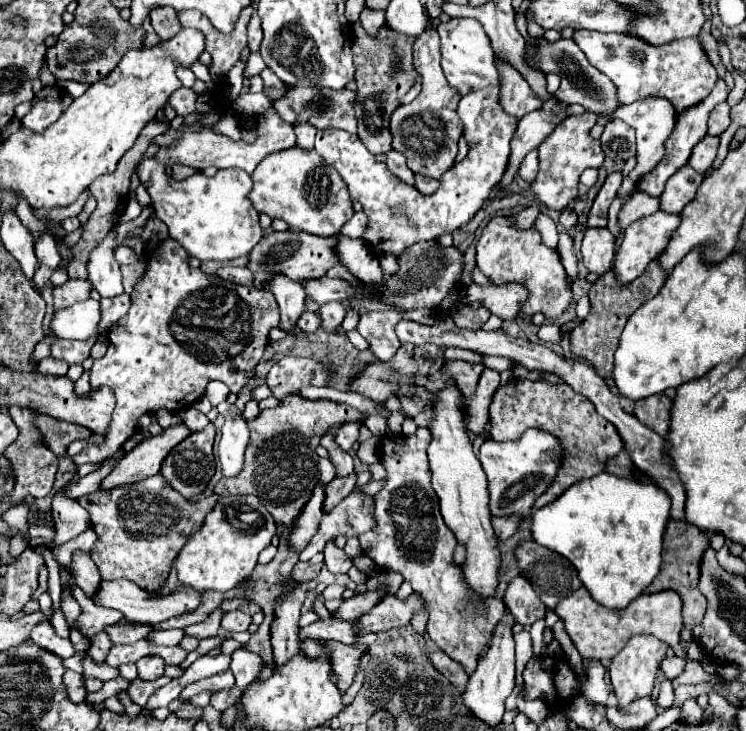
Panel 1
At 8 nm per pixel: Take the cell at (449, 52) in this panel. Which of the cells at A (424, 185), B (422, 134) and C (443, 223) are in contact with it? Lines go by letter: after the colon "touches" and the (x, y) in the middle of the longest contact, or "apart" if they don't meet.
A: apart
B: touches (440, 62)
C: touches (480, 88)

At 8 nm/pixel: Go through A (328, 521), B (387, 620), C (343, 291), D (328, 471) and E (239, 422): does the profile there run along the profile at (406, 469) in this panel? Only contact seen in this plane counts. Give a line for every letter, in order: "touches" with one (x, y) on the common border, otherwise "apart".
A: touches (373, 516)
B: touches (420, 599)
C: apart
D: apart
E: apart

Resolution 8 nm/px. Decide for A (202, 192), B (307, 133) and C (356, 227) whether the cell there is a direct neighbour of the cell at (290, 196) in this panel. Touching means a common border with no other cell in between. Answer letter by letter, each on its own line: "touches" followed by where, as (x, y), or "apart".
A: touches (249, 198)
B: touches (304, 149)
C: touches (346, 221)

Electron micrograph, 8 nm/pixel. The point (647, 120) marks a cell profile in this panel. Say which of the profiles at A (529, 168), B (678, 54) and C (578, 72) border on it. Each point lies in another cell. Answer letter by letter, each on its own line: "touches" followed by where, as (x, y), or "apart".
A: apart
B: touches (654, 97)
C: touches (611, 112)

